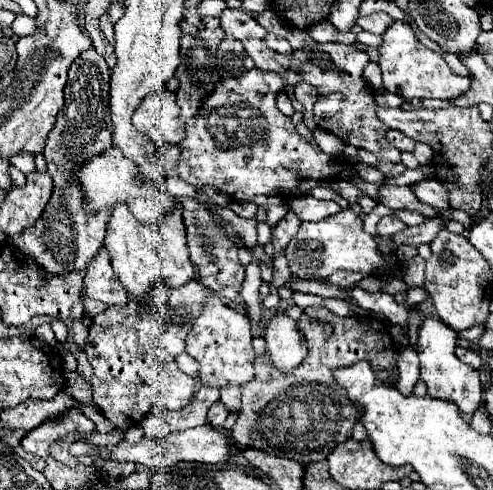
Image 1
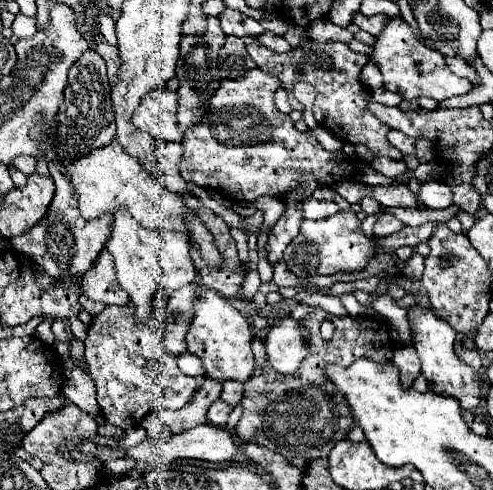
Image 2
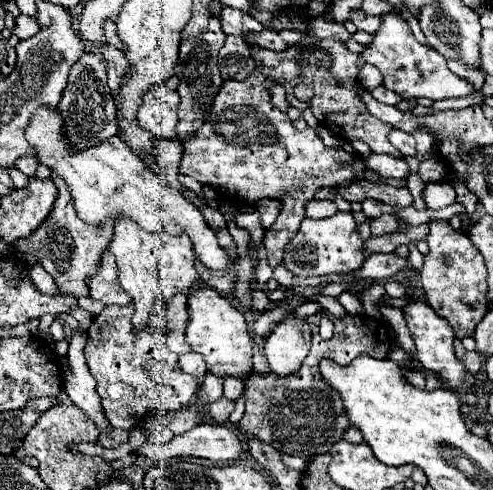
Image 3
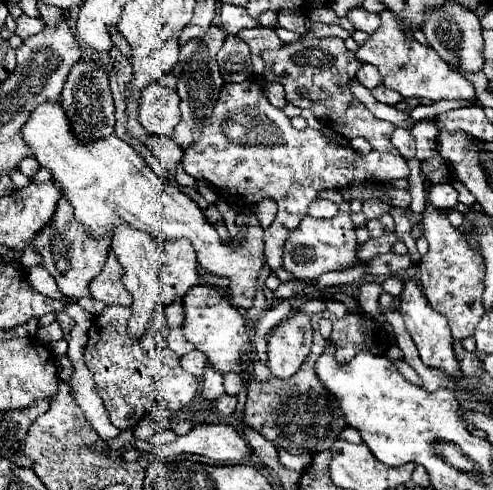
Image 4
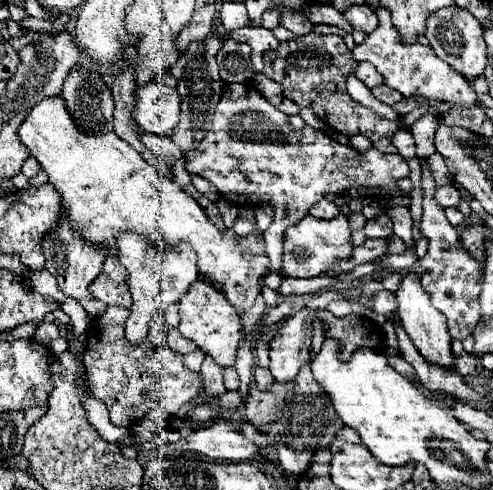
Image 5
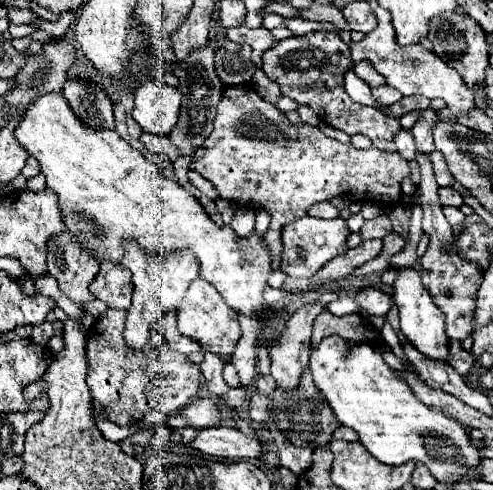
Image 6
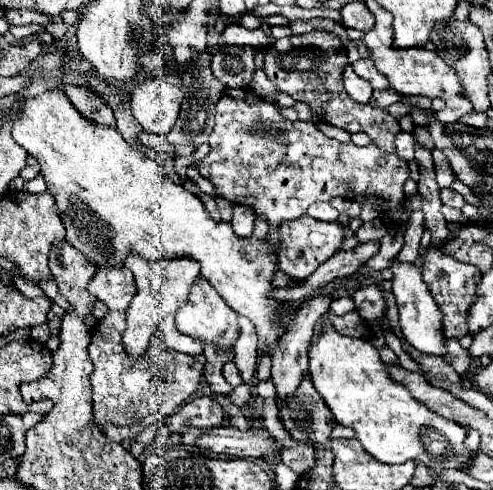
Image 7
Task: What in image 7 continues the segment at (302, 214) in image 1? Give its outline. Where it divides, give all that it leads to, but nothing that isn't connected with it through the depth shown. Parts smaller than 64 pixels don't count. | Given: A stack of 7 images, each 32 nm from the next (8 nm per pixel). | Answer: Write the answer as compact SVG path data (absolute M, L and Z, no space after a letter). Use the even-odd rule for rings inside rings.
M318 202L308 208L308 216L318 218L318 220L338 220L340 212L336 208L332 208L328 202Z

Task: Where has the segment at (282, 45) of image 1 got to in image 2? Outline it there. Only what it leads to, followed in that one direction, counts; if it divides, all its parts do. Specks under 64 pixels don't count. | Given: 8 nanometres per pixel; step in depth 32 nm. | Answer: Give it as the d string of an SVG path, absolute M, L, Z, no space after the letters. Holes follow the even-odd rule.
M266 32L266 34L260 36L258 40L260 40L266 48L270 48L270 50L274 50L274 52L290 52L290 50L292 50L290 44L288 44L284 38L280 38L280 36L272 34L272 32Z

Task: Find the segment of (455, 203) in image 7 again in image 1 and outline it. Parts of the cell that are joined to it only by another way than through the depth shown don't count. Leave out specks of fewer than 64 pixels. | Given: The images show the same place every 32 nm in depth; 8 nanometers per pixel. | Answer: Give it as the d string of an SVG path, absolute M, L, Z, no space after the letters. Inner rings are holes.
M426 176L422 178L420 182L416 182L412 186L412 192L416 194L418 200L422 200L424 204L430 204L430 206L436 206L440 210L446 210L448 208L448 198L446 198L446 192L444 192L444 186L432 178L432 176Z

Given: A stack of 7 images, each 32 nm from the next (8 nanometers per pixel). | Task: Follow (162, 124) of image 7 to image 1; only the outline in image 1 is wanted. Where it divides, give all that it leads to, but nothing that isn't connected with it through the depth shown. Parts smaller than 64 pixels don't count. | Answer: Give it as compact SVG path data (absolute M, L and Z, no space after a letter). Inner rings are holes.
M160 90L148 94L136 108L132 124L138 132L152 138L156 146L180 144L186 138L186 128L180 122L180 108L176 94Z

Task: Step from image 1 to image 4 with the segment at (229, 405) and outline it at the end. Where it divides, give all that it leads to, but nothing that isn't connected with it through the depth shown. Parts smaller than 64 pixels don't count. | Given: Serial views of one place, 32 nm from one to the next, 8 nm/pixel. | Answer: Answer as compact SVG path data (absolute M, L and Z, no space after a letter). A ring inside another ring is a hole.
M228 374L228 376L224 376L224 390L226 390L228 396L232 396L232 394L240 394L240 390L242 390L242 378L236 376L236 374Z

